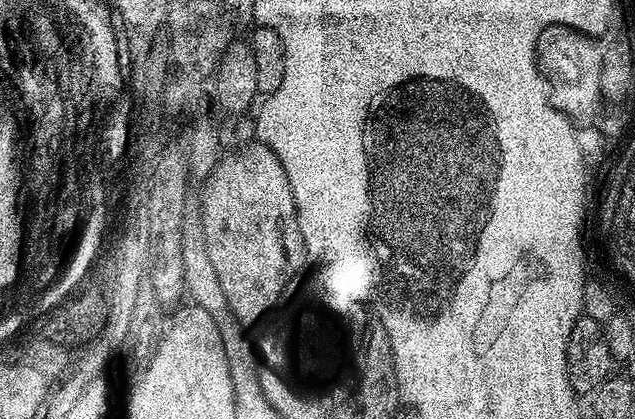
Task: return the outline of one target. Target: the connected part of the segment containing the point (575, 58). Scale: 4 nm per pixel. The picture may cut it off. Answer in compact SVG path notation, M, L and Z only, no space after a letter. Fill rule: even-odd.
M550 28L537 39L535 64L538 74L546 77L554 104L564 110L590 114L596 104L596 76L600 74L601 52L593 39L569 29Z

